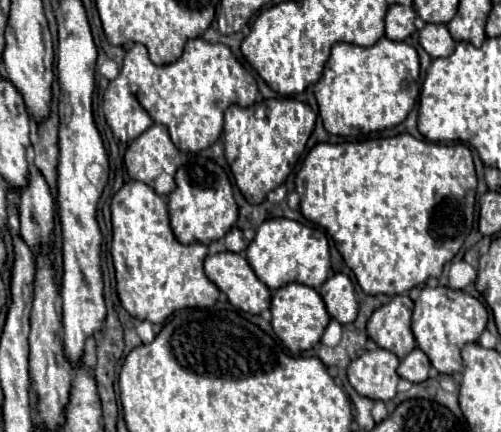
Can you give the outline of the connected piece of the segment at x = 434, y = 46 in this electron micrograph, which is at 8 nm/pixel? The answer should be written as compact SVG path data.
M426 24L424 30L420 30L420 44L432 58L448 56L456 46L446 24Z

